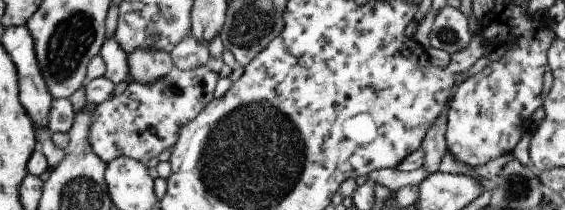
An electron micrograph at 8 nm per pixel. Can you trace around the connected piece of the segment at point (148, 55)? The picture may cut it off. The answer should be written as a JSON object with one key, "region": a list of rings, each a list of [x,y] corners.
{"region":[[[136,49],[128,54],[132,80],[138,83],[156,83],[176,67],[171,53],[158,49]]]}

